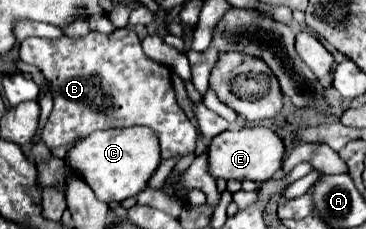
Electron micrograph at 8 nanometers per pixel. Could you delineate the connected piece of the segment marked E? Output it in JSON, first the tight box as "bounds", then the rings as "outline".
{"bounds":[207,126,283,182],"outline":[[[263,126],[243,128],[243,130],[225,130],[211,138],[207,146],[207,164],[209,174],[213,178],[223,180],[253,180],[253,182],[265,182],[275,172],[281,170],[281,158],[283,158],[283,142]]]}

